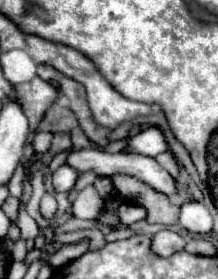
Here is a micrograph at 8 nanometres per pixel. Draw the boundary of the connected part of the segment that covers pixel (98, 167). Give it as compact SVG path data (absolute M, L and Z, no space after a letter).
M68 149L66 165L76 171L94 171L96 175L110 177L114 173L134 175L154 187L160 193L174 195L176 193L176 179L160 167L160 163L146 155L136 153L108 153L98 149Z

